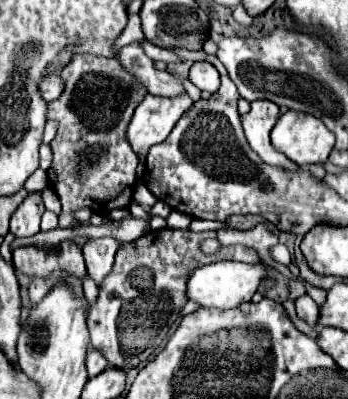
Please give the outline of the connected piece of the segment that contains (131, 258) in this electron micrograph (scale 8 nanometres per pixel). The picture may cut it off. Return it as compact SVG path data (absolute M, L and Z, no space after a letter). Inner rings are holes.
M165 228L141 236L117 252L113 272L103 282L103 288L99 288L99 298L89 308L87 318L91 348L101 352L111 368L127 372L153 356L187 302L185 284L195 268L227 258L245 264L261 264L261 256L247 246L221 246L217 252L205 254L201 242L207 238L213 238L213 232Z

